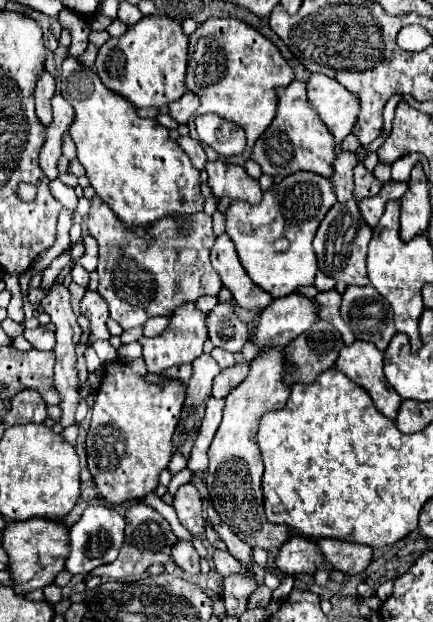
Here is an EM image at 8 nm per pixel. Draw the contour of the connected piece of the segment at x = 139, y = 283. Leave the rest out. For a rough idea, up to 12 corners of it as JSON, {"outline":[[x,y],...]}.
{"outline":[[90,198],[98,294],[124,330],[220,292],[212,216],[126,228]]}

